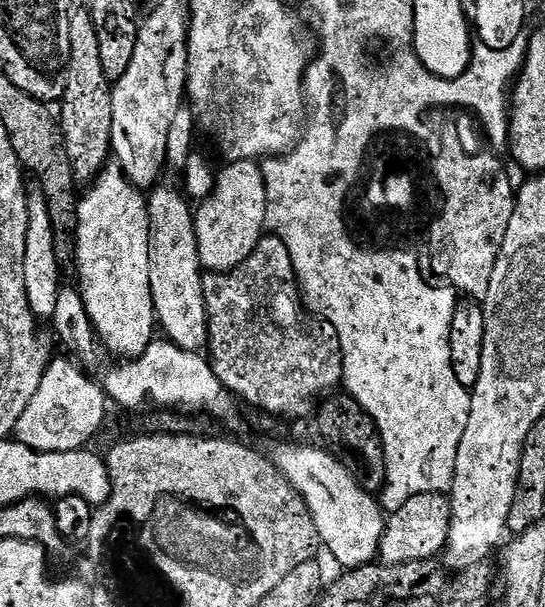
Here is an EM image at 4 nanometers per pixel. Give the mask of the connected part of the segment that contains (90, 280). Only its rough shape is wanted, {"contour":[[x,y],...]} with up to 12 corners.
{"contour":[[112,163],[76,207],[78,290],[99,344],[158,329],[145,194]]}

